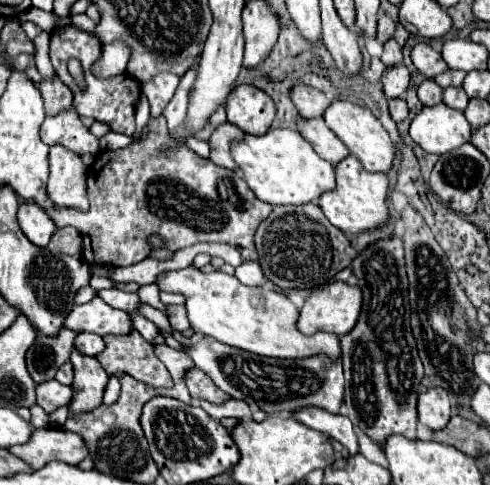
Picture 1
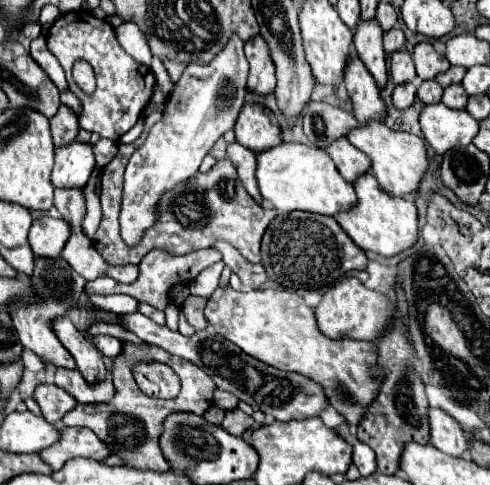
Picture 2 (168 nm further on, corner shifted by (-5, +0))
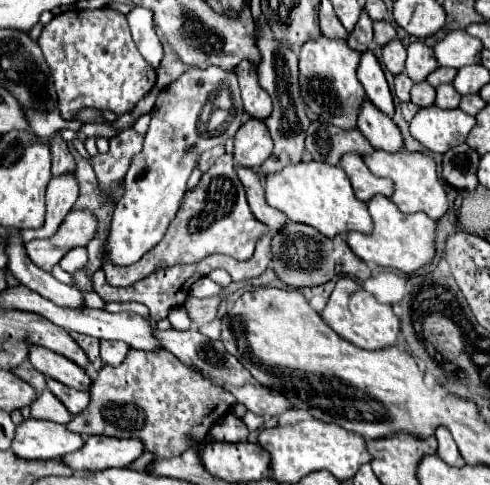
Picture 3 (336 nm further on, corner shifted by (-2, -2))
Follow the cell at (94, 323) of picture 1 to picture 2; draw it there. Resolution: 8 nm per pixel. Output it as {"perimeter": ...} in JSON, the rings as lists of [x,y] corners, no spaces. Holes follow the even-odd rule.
{"perimeter":[[[139,312],[125,314],[123,326],[129,332],[137,334],[143,342],[155,344],[155,346],[167,350],[169,354],[185,358],[185,360],[193,362],[195,366],[203,368],[209,374],[209,378],[217,384],[219,390],[231,392],[239,400],[247,402],[253,410],[261,410],[263,414],[271,416],[273,420],[287,422],[287,420],[295,420],[295,418],[311,418],[311,416],[319,416],[321,410],[327,408],[327,398],[319,384],[307,380],[301,374],[283,372],[283,370],[271,368],[267,364],[261,364],[259,360],[253,360],[243,350],[239,350],[235,344],[231,344],[229,340],[225,340],[223,336],[219,336],[215,332],[209,334],[209,330],[199,330],[193,336],[183,336],[179,332],[169,330],[167,326],[155,324],[153,320],[149,320],[147,316],[143,316]]]}

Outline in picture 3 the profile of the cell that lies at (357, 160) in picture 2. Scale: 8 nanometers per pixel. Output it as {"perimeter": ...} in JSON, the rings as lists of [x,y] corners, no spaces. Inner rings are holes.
{"perimeter":[[[344,154],[340,158],[340,168],[344,168],[344,172],[348,174],[358,200],[368,202],[374,194],[392,194],[392,182],[388,182],[388,178],[374,176],[360,158],[360,154]]]}

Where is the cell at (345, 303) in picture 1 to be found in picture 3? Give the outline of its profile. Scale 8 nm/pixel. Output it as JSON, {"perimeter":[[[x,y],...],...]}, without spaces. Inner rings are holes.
{"perimeter":[[[340,278],[336,282],[336,286],[328,298],[328,304],[322,310],[322,320],[336,334],[340,334],[340,338],[344,338],[364,350],[380,350],[386,346],[394,346],[398,332],[400,332],[400,320],[392,312],[392,306],[378,302],[370,292],[366,292],[352,278]]]}

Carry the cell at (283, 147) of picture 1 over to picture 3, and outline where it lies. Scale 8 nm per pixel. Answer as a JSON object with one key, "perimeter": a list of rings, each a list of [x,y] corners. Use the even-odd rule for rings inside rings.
{"perimeter":[[[296,162],[288,164],[278,172],[262,178],[266,202],[276,210],[284,212],[292,222],[304,222],[314,226],[324,236],[346,234],[348,230],[368,232],[372,230],[372,218],[364,202],[354,196],[350,180],[340,166],[328,166],[326,162]]]}

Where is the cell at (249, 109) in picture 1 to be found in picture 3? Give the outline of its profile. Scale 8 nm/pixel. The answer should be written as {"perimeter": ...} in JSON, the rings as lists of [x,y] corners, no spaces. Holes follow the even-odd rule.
{"perimeter":[[[250,118],[240,126],[234,136],[234,160],[240,166],[260,168],[260,164],[272,154],[272,138],[264,120]]]}

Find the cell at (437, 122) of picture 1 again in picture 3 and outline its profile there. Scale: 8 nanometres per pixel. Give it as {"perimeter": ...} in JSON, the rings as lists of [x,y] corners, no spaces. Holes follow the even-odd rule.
{"perimeter":[[[438,106],[420,108],[410,122],[412,136],[430,152],[444,154],[452,146],[464,144],[470,130],[474,128],[474,118],[462,110],[442,110]]]}

